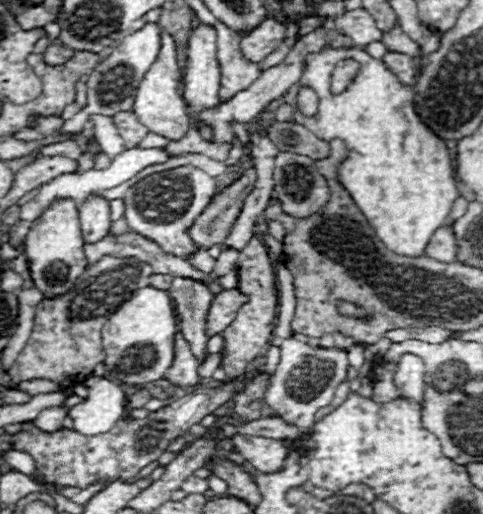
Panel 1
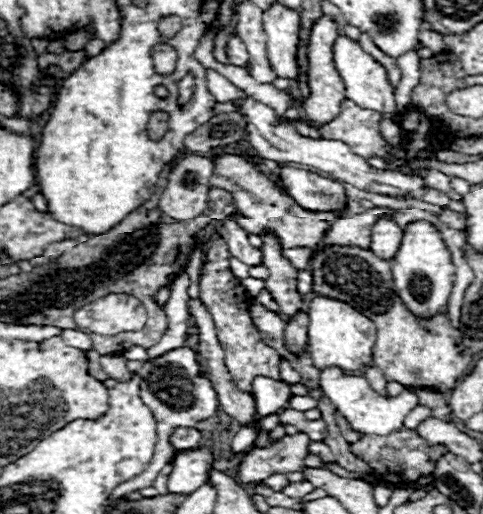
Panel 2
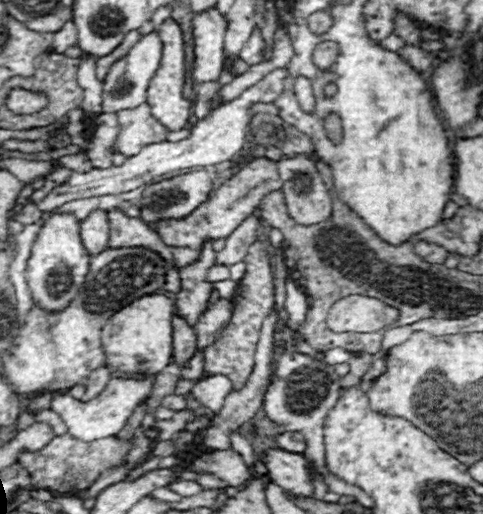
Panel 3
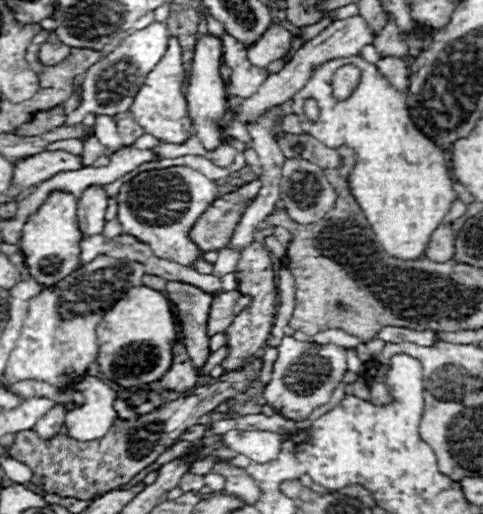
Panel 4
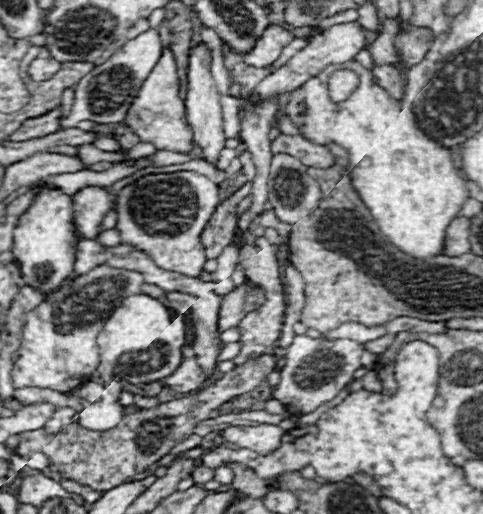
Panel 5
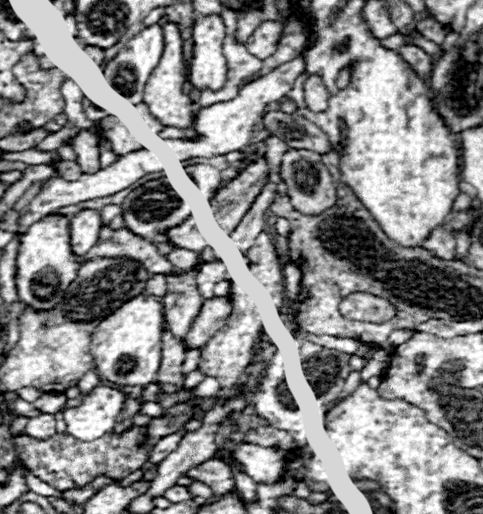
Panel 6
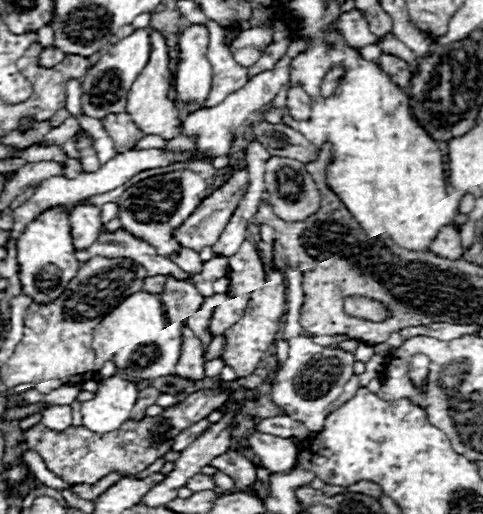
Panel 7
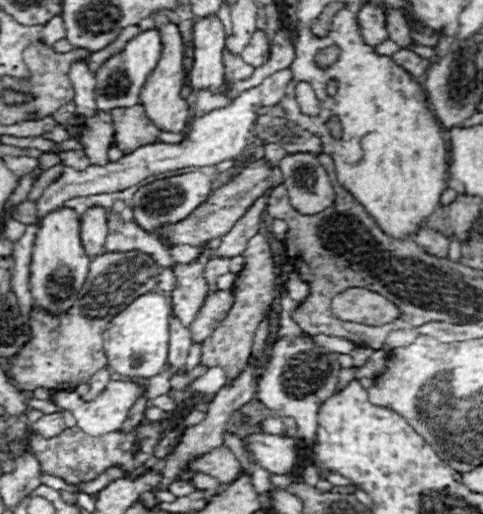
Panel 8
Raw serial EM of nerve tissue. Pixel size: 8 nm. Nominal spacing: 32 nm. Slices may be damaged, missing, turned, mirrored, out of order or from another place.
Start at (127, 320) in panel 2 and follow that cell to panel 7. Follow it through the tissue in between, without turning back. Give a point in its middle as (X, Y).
(373, 311)

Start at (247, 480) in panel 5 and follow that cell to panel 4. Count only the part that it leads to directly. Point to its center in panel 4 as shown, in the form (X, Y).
(238, 483)

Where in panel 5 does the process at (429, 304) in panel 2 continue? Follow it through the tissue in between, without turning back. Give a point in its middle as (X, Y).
(44, 244)

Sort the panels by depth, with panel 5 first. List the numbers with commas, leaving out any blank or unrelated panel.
5, 4, 1, 7, 6, 8, 3, 2

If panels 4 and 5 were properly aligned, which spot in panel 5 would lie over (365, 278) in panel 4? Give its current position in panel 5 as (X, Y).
(375, 272)

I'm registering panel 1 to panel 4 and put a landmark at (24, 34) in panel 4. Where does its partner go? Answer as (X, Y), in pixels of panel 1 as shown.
(28, 37)

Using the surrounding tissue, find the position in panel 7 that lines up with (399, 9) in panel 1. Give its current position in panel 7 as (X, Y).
(390, 12)

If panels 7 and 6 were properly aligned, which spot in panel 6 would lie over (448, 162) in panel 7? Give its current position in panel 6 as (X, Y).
(462, 156)

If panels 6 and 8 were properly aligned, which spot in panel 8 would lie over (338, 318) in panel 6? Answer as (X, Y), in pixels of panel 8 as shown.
(331, 315)

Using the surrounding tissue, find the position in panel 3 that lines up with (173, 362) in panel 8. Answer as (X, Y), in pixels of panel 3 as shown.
(179, 364)

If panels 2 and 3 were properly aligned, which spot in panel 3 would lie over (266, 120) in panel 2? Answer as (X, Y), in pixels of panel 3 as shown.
(224, 122)

